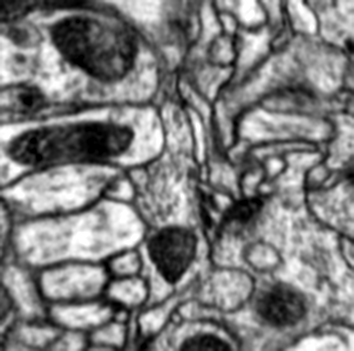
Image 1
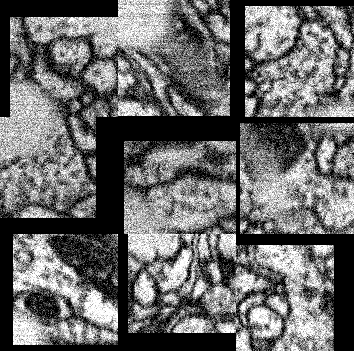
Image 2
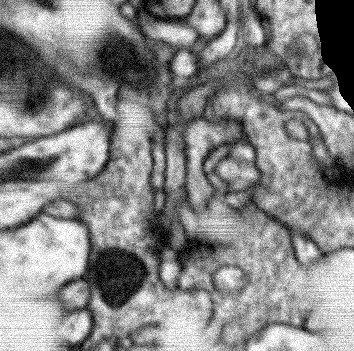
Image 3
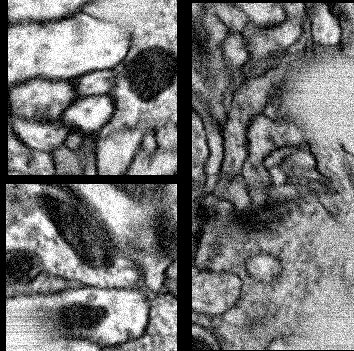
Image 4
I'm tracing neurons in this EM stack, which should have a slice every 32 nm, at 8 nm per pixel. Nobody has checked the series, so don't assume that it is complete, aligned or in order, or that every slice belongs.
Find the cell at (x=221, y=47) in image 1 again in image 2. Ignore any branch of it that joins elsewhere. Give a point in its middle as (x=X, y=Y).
(x=145, y=290)

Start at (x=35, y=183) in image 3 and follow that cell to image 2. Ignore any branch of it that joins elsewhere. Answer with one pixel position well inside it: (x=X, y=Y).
(x=192, y=203)

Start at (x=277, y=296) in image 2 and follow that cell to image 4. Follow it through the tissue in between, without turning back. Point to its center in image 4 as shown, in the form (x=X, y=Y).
(x=306, y=160)

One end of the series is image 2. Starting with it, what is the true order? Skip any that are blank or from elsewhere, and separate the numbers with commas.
2, 3, 4, 1

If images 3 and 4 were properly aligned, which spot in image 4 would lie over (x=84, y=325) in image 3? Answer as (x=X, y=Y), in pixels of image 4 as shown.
(x=104, y=110)

